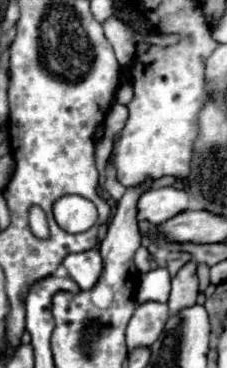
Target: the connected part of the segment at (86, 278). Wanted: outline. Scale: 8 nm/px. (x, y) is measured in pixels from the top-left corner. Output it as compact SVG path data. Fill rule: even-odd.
M94 248L86 252L78 252L78 254L68 254L62 264L68 270L70 278L78 282L82 290L90 290L96 284L103 268L100 252Z

